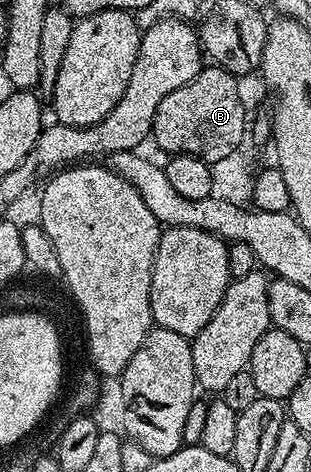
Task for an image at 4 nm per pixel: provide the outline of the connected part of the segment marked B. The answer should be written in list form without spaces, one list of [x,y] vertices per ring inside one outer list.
[[[216,64],[206,65],[183,88],[175,88],[175,92],[167,92],[155,112],[153,121],[152,141],[157,141],[157,146],[161,150],[166,150],[166,155],[190,154],[196,158],[212,164],[222,160],[223,157],[231,153],[234,148],[243,140],[247,131],[247,113],[245,112],[242,101],[239,100],[239,88],[237,87],[238,75],[227,72]]]

